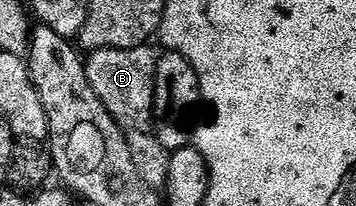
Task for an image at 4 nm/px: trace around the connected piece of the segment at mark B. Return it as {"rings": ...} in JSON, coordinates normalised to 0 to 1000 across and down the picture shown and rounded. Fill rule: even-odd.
{"rings":[[[421,223],[295,233],[250,257],[236,296],[247,398],[357,675],[393,859],[416,903],[455,922],[472,883],[478,743],[449,709],[449,670],[433,641],[433,383],[444,272],[427,238]]]}

